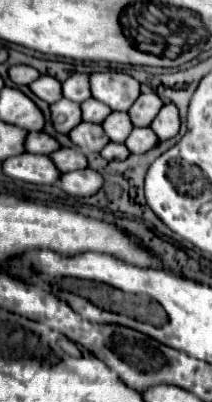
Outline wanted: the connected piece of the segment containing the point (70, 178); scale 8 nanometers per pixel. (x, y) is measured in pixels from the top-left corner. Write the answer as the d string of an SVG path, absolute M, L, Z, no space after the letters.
M81 169L81 171L71 171L61 175L61 189L69 195L77 195L77 197L89 197L95 195L101 189L101 173L95 169Z

